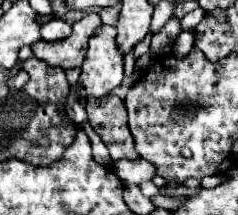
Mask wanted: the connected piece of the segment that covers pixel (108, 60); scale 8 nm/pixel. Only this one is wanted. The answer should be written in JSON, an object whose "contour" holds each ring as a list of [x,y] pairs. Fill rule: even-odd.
{"contour":[[[103,25],[91,35],[85,61],[81,65],[81,91],[79,97],[105,97],[121,85],[123,53],[115,45],[115,29]]]}

